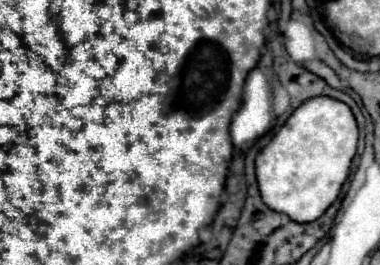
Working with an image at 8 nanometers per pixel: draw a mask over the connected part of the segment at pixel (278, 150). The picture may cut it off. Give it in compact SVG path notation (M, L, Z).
M318 95L318 99L306 99L306 103L294 109L294 113L272 137L272 141L256 155L256 179L264 203L274 211L286 213L296 223L310 223L318 219L336 201L344 179L350 173L350 163L356 155L356 143L358 125L352 109L346 103L326 95Z

